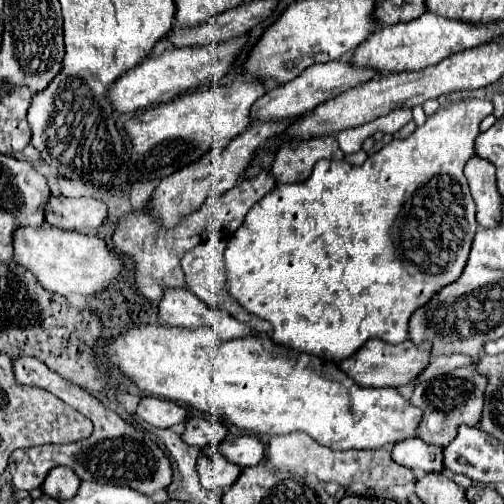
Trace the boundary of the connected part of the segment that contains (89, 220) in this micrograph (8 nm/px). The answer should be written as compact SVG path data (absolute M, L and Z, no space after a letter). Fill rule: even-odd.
M52 197L46 207L46 221L60 229L98 229L106 215L106 203L92 197Z

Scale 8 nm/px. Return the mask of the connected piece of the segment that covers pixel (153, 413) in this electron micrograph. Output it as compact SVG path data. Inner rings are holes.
M158 397L140 399L136 415L154 427L174 427L174 425L186 421L184 407L180 407L168 399L158 399Z

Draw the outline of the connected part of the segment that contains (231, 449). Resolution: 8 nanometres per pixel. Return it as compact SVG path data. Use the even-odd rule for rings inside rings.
M240 435L234 439L226 439L216 447L216 451L226 455L228 461L240 467L258 465L264 459L264 443L254 435Z

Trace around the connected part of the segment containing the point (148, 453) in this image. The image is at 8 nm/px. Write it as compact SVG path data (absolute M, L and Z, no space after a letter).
M20 357L14 359L14 373L16 379L24 385L38 385L46 391L60 397L64 403L74 407L76 411L82 411L92 423L94 433L82 441L69 444L49 444L42 447L30 447L30 449L18 449L10 455L8 469L12 473L12 483L16 489L32 491L40 487L48 475L50 469L58 465L72 467L80 479L90 479L98 483L108 485L124 485L134 487L140 493L152 495L158 489L166 489L172 481L172 463L166 457L166 453L144 433L134 429L130 423L126 423L118 413L104 407L94 395L84 391L78 385L70 385L64 377L60 377L56 371L48 369L38 359Z

